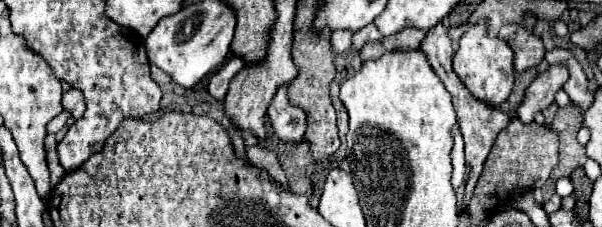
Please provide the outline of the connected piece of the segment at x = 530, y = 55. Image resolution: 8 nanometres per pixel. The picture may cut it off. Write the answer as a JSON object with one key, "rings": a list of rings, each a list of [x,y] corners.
{"rings":[[[507,24],[499,30],[499,38],[505,38],[515,54],[515,70],[523,72],[529,68],[537,68],[545,58],[543,40],[535,34],[529,34],[523,26]]]}

